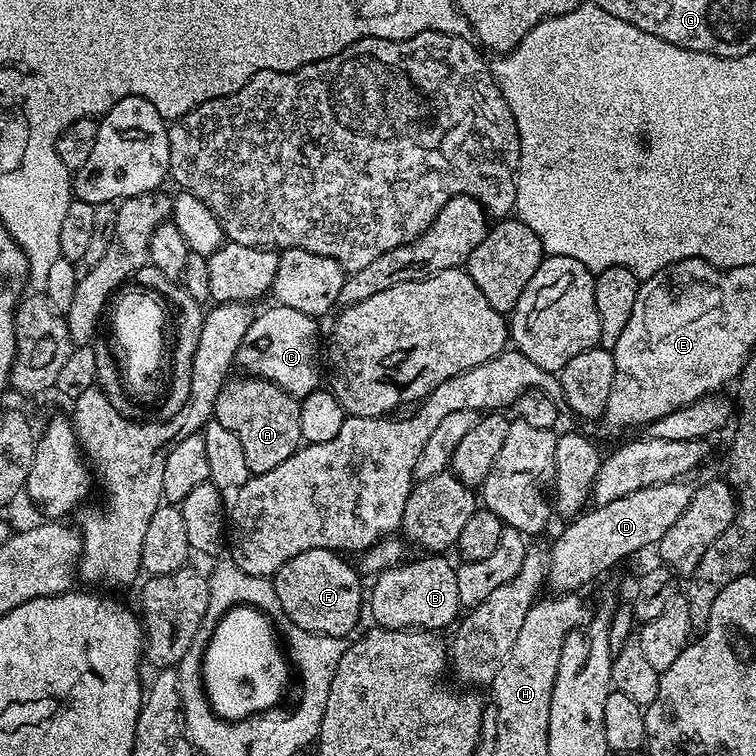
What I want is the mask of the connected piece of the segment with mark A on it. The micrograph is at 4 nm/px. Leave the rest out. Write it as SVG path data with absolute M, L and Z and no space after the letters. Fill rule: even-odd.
M236 374L229 378L216 399L214 418L242 442L249 473L266 474L278 462L286 462L301 447L300 400L261 376Z

